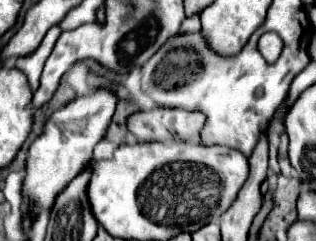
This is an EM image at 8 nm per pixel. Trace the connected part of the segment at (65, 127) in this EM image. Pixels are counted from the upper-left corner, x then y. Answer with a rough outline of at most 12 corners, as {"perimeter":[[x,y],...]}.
{"perimeter":[[118,98],[56,110],[28,150],[22,218],[50,210],[92,162]]}

